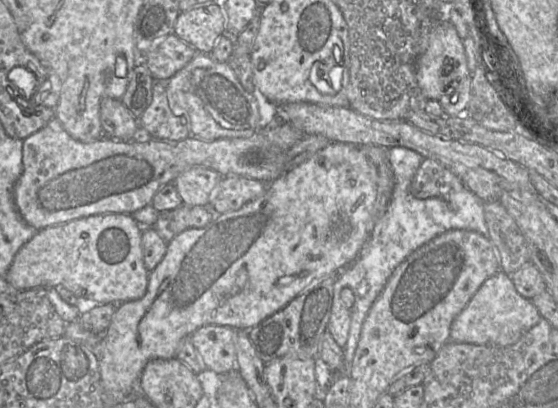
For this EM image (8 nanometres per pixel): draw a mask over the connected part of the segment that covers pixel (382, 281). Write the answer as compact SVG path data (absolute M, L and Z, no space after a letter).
M406 147L389 148L389 161L394 173L394 188L387 210L376 221L369 239L356 259L341 270L336 277L334 285L339 284L341 290L345 287L350 288L355 296L354 305L350 309L351 323L348 340L344 347L344 373L349 377L363 322L396 267L417 248L451 229L471 230L488 237L488 228L484 218L485 201L468 188L451 195L452 208L441 198L419 199L410 193L412 179L423 159L419 153Z

